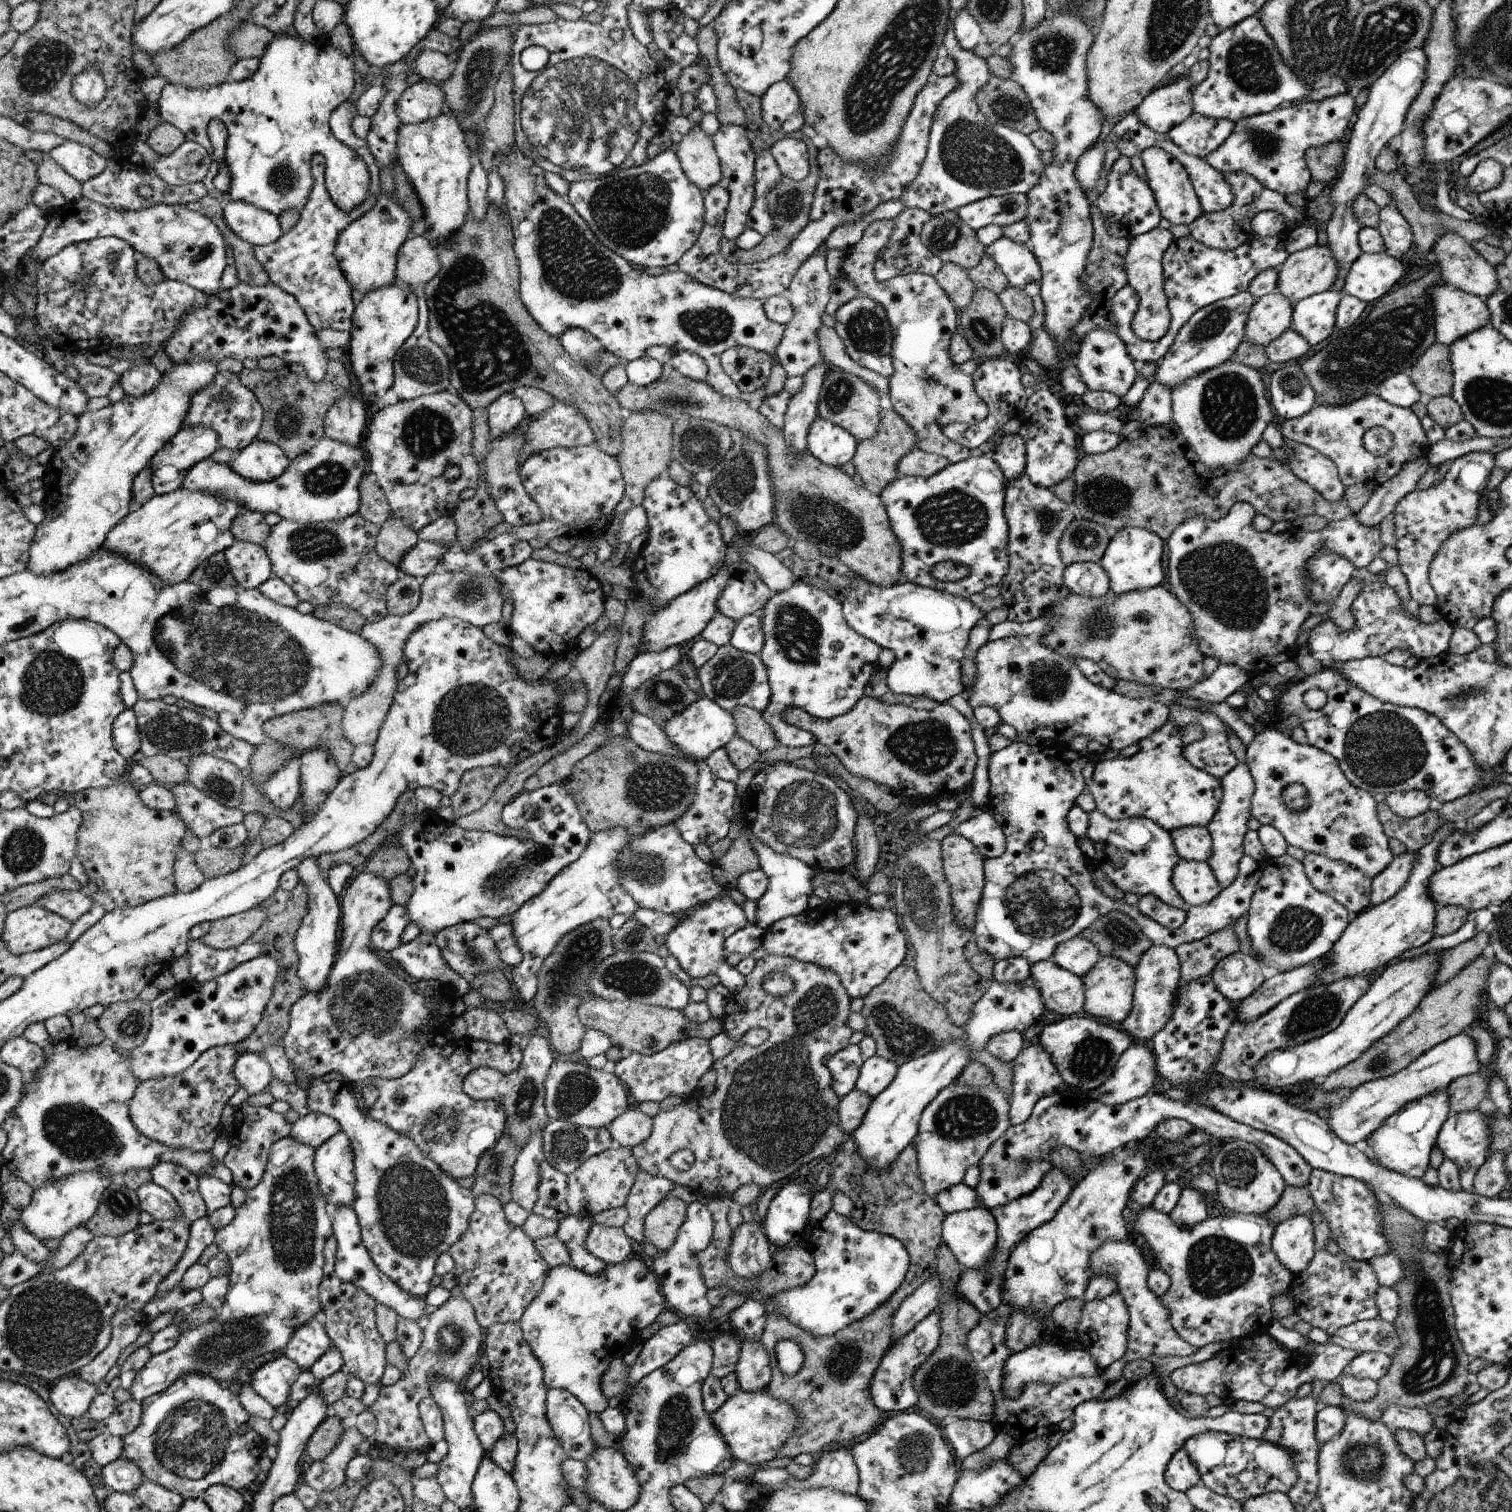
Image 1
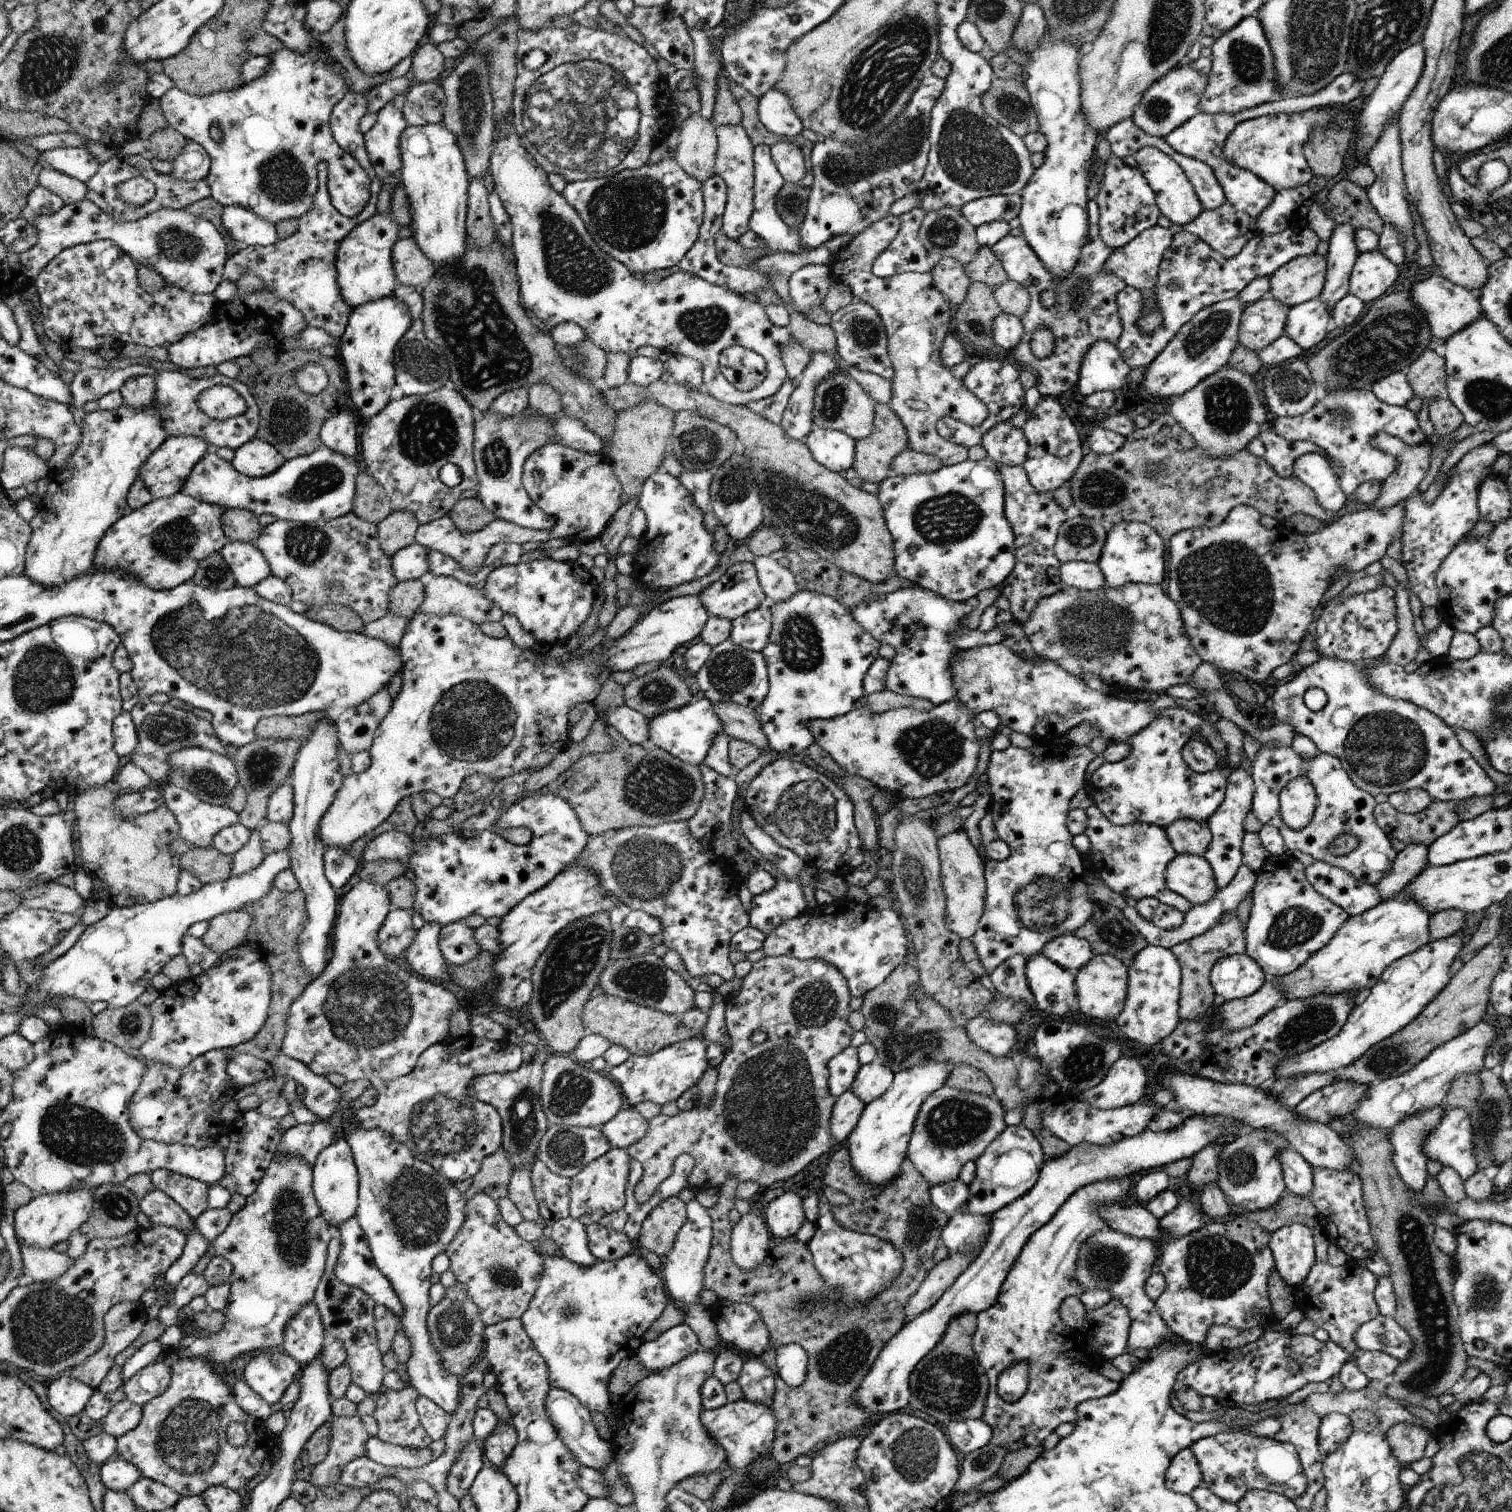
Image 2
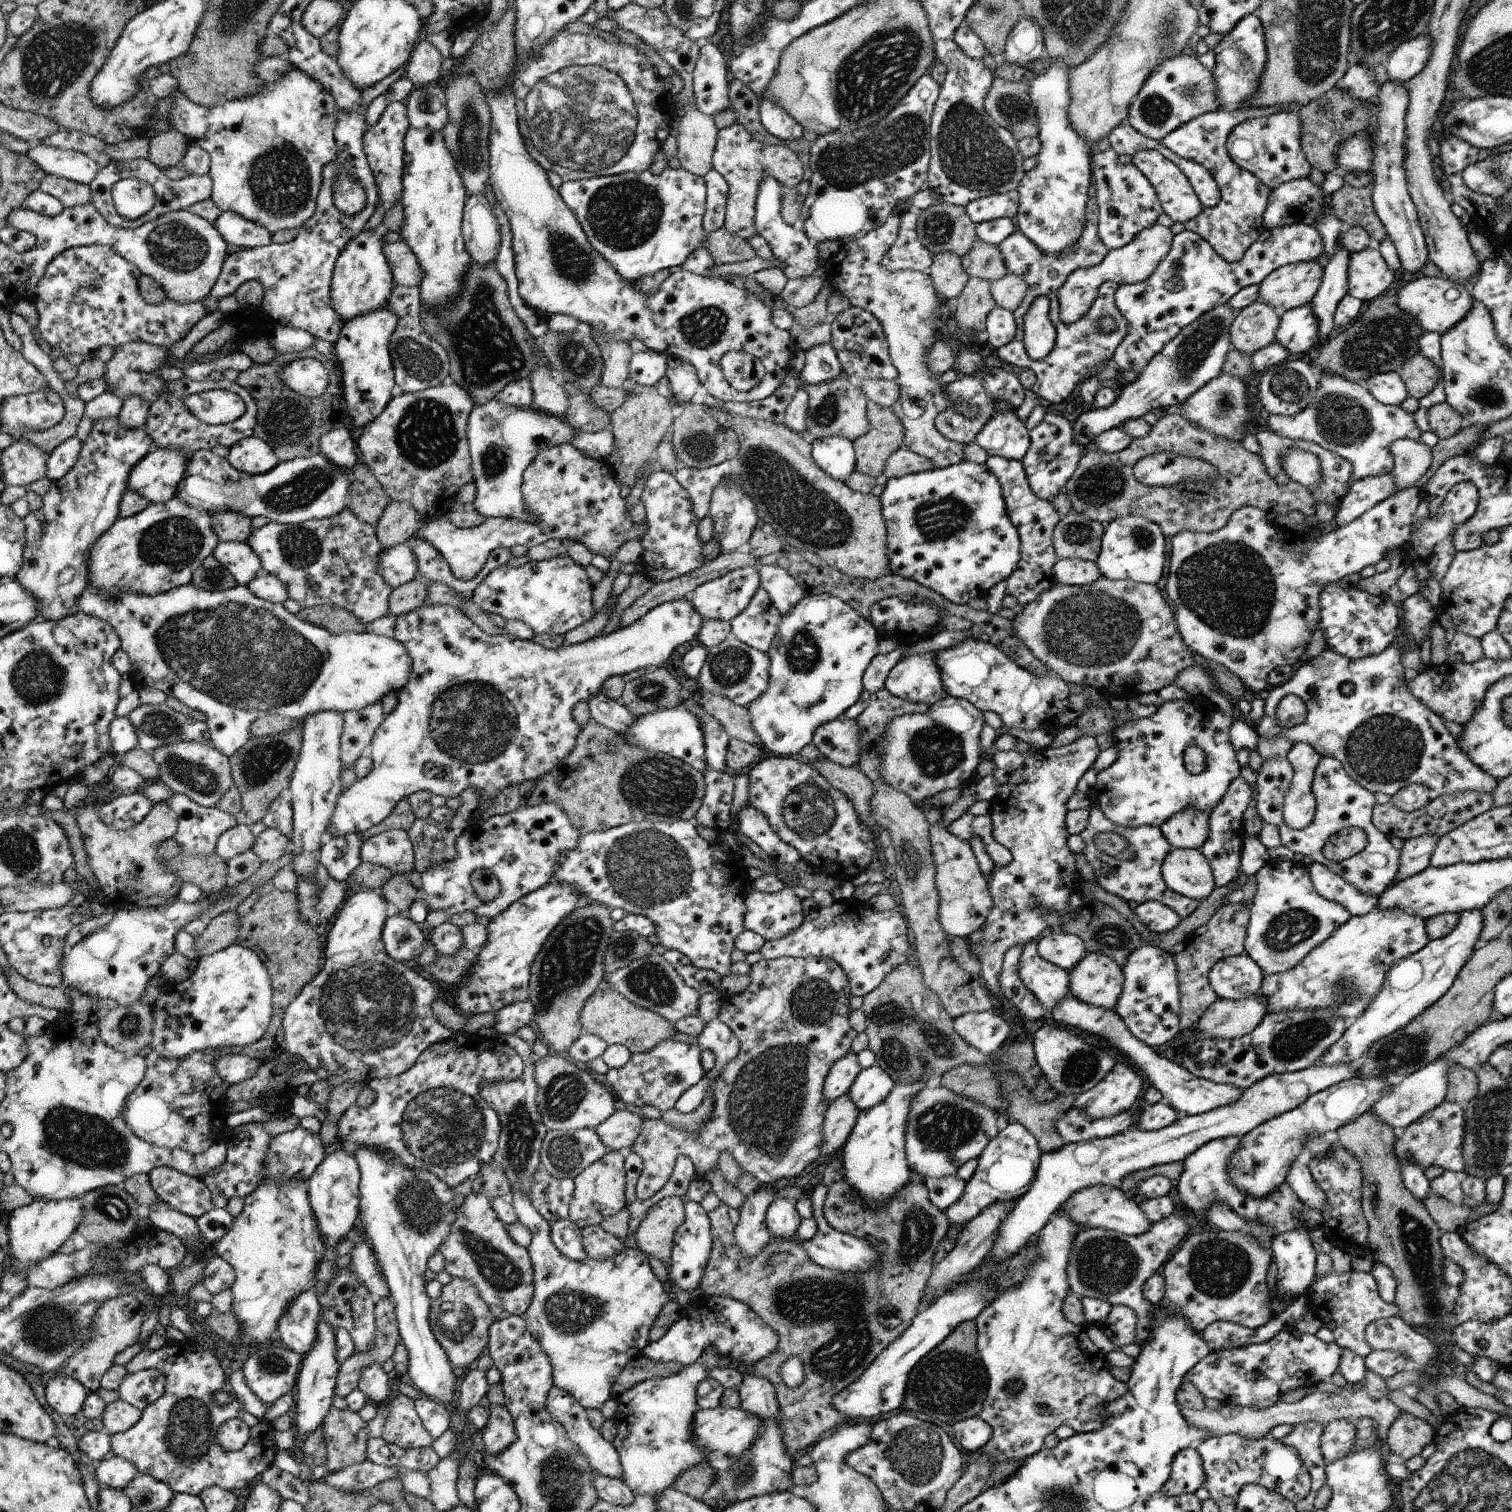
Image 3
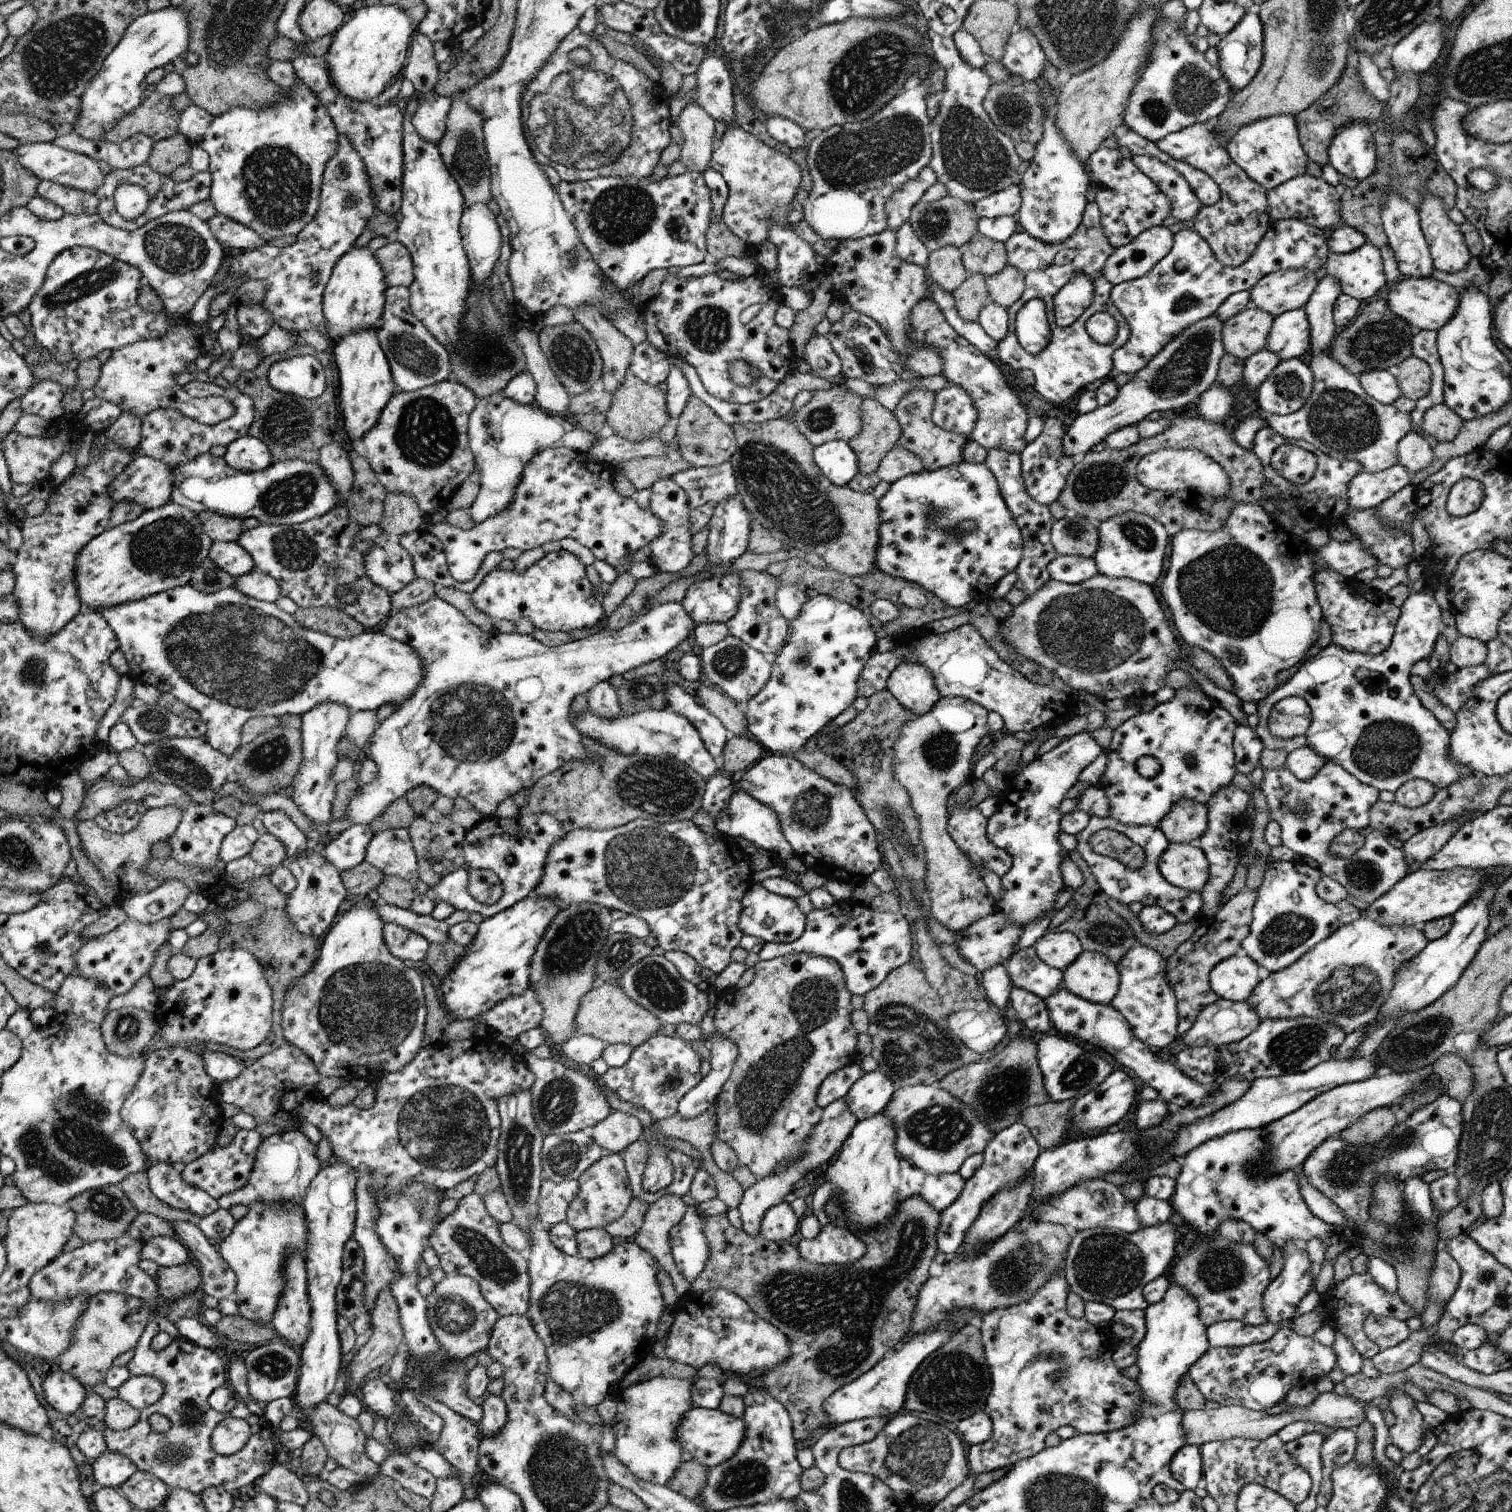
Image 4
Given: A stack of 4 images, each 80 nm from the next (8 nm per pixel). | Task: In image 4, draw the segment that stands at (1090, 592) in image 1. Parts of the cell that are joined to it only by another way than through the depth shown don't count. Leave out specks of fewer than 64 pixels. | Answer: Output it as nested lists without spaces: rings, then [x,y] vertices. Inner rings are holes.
[[[1057,555],[1047,566],[1052,579],[1063,583],[1080,584],[1099,572],[1093,557],[1080,555]]]

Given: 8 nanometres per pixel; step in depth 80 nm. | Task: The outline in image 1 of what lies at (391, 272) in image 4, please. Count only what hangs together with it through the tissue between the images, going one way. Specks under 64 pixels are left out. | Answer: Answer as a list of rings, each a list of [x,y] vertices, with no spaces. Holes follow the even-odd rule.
[[[424,235],[412,236],[401,244],[397,278],[404,285],[424,286],[440,272],[441,261],[436,248]]]

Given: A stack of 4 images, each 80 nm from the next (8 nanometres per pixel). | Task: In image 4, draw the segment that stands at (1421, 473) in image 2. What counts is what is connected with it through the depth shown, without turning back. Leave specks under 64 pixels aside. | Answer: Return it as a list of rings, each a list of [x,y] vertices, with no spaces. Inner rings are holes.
[[[1410,431],[1398,443],[1398,458],[1400,464],[1406,467],[1410,478],[1416,471],[1427,467],[1433,459],[1433,448],[1423,434]]]

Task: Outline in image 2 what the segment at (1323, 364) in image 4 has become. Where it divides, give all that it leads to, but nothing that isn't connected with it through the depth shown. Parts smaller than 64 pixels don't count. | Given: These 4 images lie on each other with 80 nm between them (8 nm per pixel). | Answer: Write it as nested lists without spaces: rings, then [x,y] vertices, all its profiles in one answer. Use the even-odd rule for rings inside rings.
[[[1350,224],[1337,225],[1327,252],[1327,271],[1319,299],[1331,311],[1334,305],[1349,293],[1349,278],[1360,254],[1356,248],[1355,230]],[[1370,388],[1332,389],[1308,412],[1295,417],[1277,417],[1269,425],[1276,434],[1291,441],[1310,441],[1319,446],[1324,455],[1330,455],[1332,459],[1337,460],[1337,463],[1343,466],[1339,485],[1346,496],[1353,494],[1363,482],[1384,483],[1394,472],[1395,457],[1370,444],[1370,439],[1378,433],[1398,437],[1411,447],[1427,440],[1420,428],[1417,413],[1406,406],[1389,405],[1379,401]]]

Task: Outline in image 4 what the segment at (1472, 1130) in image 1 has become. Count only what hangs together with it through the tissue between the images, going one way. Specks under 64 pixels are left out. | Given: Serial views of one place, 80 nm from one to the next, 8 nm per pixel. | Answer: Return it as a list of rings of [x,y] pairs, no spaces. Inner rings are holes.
[[[1440,1095],[1438,1098],[1418,1107],[1405,1121],[1396,1124],[1388,1135],[1380,1139],[1378,1143],[1357,1145],[1345,1141],[1342,1137],[1333,1140],[1326,1139],[1319,1144],[1300,1166],[1299,1170],[1305,1174],[1308,1182],[1317,1191],[1320,1191],[1327,1199],[1339,1206],[1347,1219],[1354,1222],[1352,1228],[1369,1220],[1369,1206],[1372,1202],[1373,1188],[1379,1177],[1393,1177],[1398,1183],[1402,1183],[1410,1177],[1420,1177],[1428,1171],[1436,1169],[1454,1171],[1455,1162],[1459,1153],[1459,1137],[1463,1126],[1462,1103],[1448,1095]]]

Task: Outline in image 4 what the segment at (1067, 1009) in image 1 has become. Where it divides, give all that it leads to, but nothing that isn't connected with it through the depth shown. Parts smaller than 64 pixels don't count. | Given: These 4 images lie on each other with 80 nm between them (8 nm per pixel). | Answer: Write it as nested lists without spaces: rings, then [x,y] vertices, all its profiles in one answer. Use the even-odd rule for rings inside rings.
[[[1034,947],[1016,951],[1005,962],[1011,983],[1045,999],[1063,984],[1063,971],[1040,960]]]

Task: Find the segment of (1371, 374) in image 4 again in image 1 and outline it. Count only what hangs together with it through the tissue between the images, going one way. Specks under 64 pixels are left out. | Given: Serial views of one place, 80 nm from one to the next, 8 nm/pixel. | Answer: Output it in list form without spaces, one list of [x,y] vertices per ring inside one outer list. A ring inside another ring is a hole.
[[[1407,372],[1385,378],[1378,387],[1378,396],[1397,407],[1411,407],[1416,401],[1426,399],[1418,392]]]

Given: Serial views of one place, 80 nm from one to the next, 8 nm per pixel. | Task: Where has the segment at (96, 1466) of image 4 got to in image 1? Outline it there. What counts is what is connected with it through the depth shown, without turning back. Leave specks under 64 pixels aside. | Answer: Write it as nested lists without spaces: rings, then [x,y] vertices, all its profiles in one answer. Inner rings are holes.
[[[123,1456],[103,1466],[101,1473],[107,1486],[119,1493],[133,1494],[146,1479],[140,1468]]]

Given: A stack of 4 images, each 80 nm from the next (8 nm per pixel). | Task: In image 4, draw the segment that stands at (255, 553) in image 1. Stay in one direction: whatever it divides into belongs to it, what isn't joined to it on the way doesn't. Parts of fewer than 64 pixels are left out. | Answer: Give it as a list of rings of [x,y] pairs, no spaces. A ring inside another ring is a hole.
[[[216,541],[209,552],[208,558],[218,568],[225,570],[234,578],[249,574],[256,568],[255,560],[242,545],[235,541]]]

